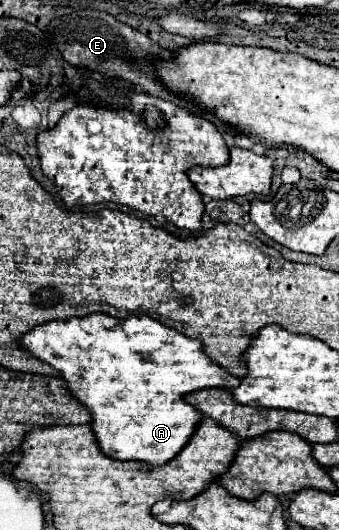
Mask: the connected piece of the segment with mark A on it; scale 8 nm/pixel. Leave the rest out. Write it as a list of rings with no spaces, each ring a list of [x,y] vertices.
[[[95,312],[81,318],[73,316],[67,320],[51,320],[23,334],[19,344],[61,374],[69,394],[89,410],[91,430],[101,452],[115,460],[141,460],[161,466],[163,462],[175,458],[189,442],[197,422],[201,420],[201,414],[189,406],[183,396],[201,388],[235,388],[239,384],[237,378],[209,360],[199,340],[191,340],[153,318],[145,318],[143,314],[113,318],[109,314]]]

